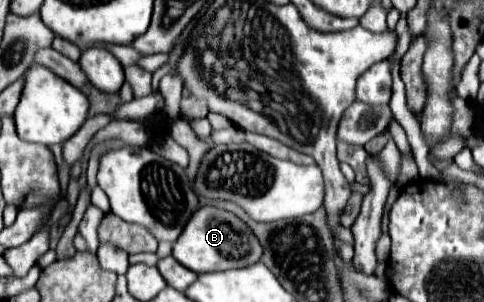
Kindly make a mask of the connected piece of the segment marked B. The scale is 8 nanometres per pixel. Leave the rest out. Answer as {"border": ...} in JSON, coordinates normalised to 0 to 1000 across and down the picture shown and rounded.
{"border":[[[436,679],[411,685],[390,745],[382,745],[374,785],[357,811],[357,851],[386,891],[403,904],[432,904],[432,897],[469,897],[490,884],[514,884],[539,858],[539,811],[523,765],[477,699],[448,692]]]}

